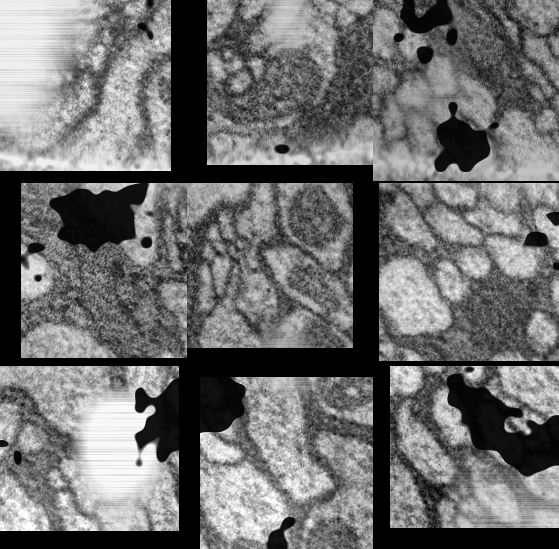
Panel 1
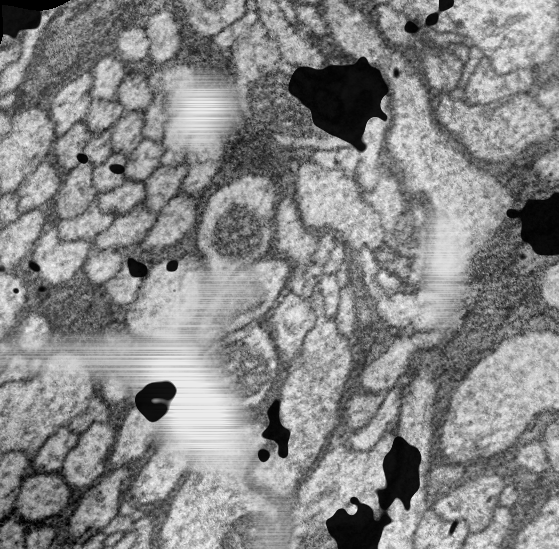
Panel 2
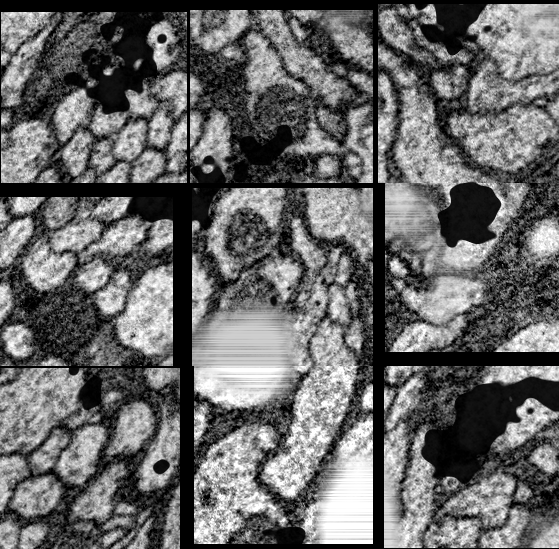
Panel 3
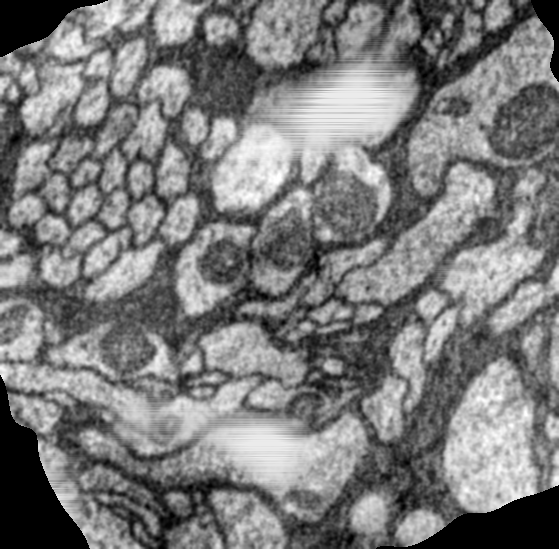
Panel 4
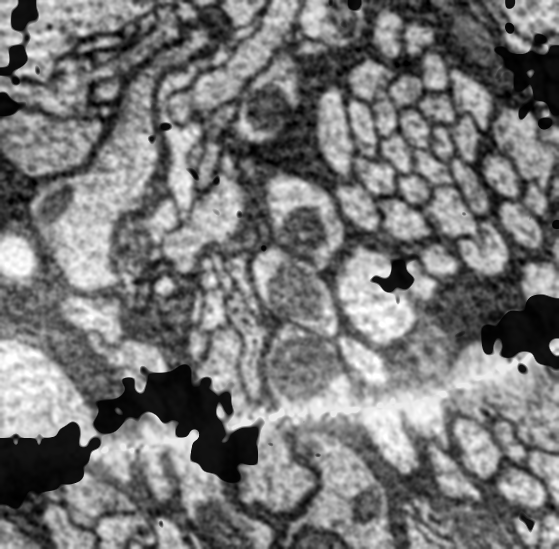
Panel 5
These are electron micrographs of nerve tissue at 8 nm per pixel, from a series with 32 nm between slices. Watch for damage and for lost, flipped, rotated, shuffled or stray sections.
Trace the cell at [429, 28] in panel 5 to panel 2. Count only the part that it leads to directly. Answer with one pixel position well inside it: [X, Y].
[131, 44]

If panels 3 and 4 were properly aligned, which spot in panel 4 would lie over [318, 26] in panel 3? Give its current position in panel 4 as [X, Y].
[61, 418]

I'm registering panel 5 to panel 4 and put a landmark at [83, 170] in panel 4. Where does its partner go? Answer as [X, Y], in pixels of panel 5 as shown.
[448, 144]

